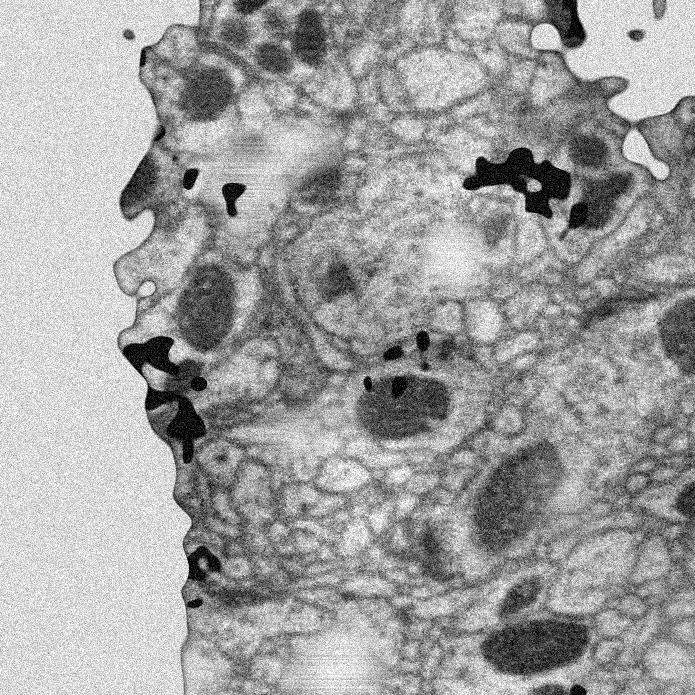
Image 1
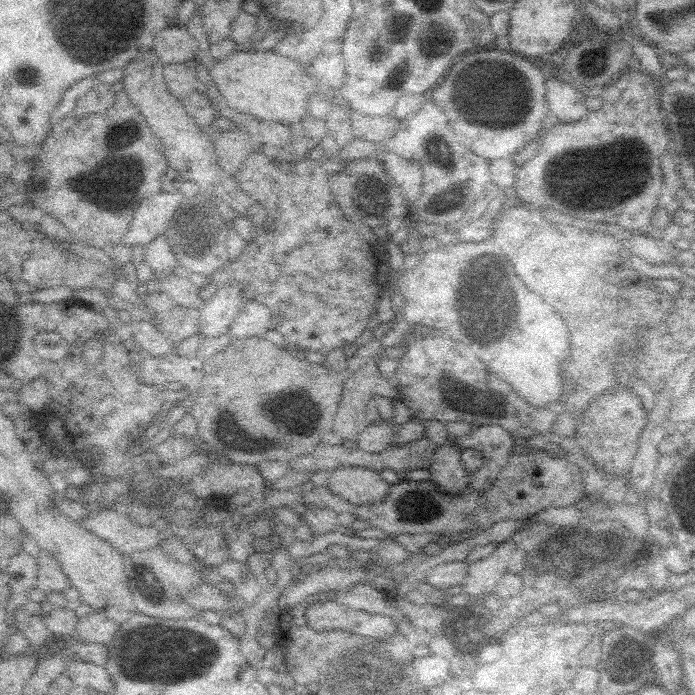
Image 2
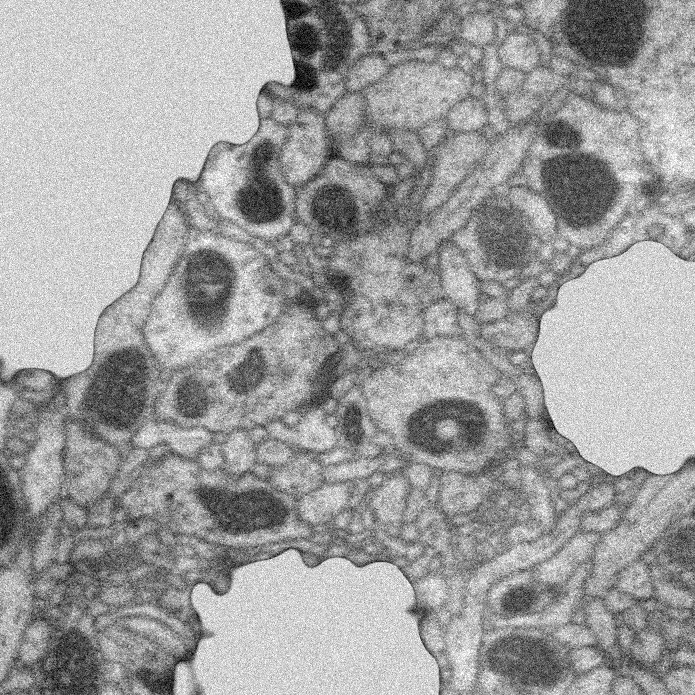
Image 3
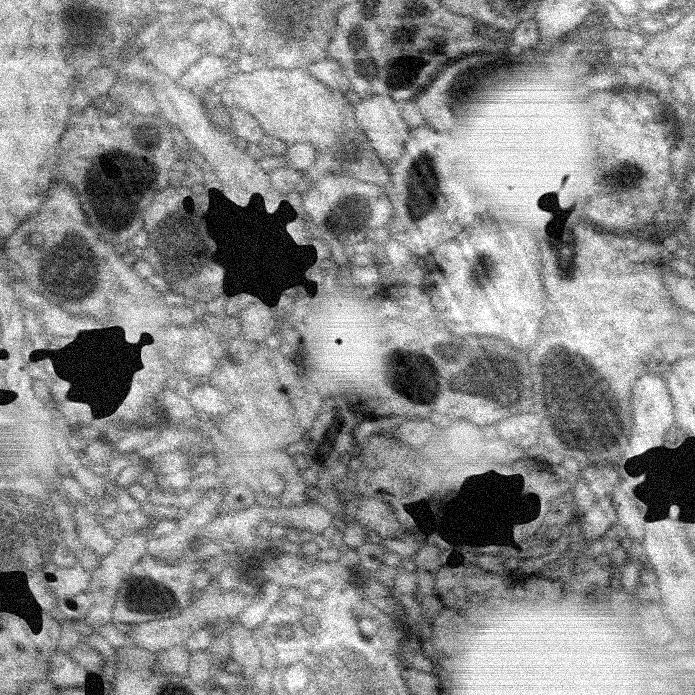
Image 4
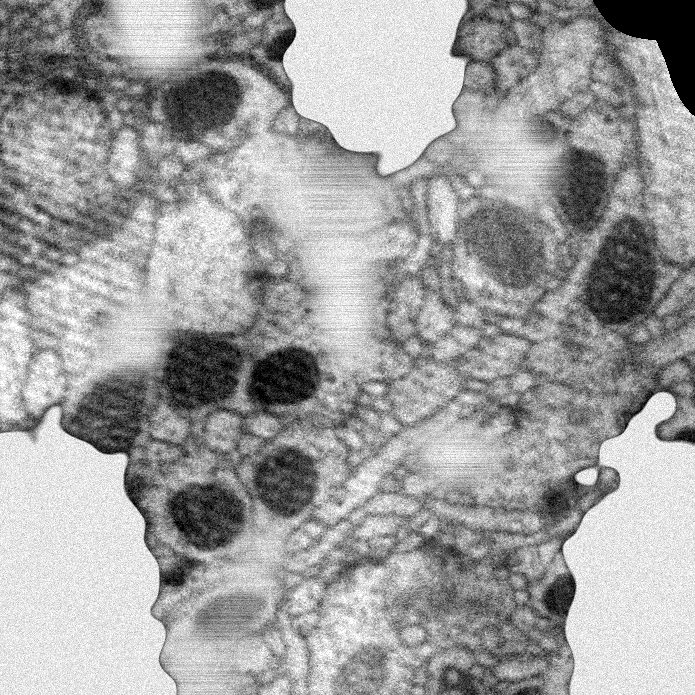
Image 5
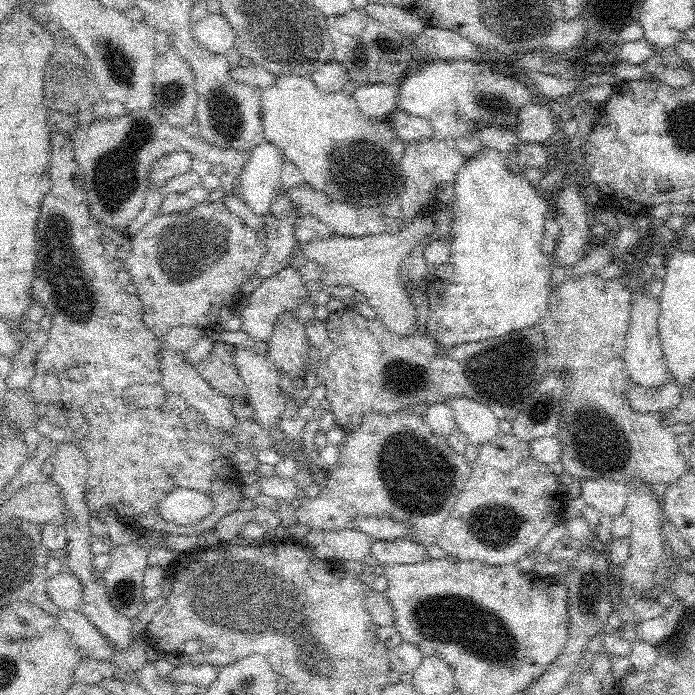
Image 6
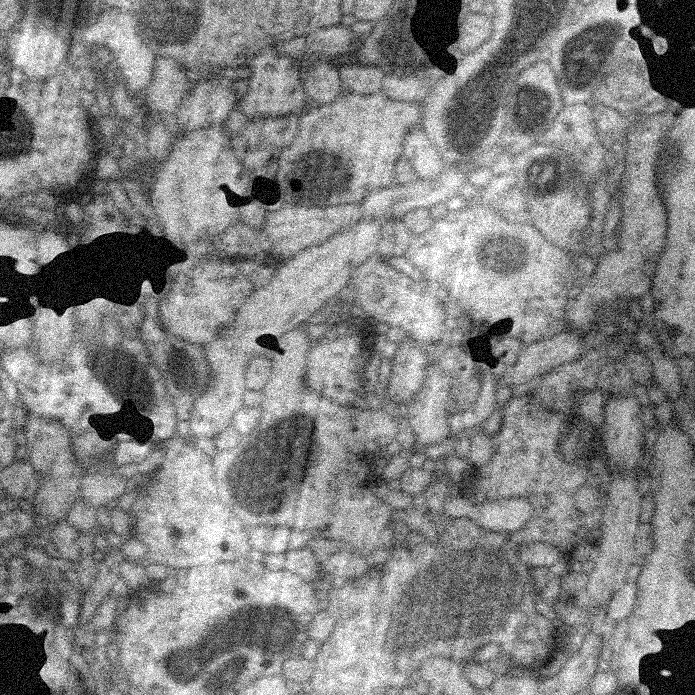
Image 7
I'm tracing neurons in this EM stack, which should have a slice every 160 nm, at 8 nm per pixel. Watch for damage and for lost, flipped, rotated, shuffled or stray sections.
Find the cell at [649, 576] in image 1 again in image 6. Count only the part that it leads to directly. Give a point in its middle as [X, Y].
[65, 589]

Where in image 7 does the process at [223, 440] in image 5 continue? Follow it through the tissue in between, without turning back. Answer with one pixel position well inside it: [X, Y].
[306, 283]

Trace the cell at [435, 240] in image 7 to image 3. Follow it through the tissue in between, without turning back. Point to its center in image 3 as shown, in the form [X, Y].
[498, 241]

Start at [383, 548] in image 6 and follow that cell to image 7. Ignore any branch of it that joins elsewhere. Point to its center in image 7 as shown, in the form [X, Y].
[304, 562]

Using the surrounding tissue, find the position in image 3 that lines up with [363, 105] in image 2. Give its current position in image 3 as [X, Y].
[331, 105]

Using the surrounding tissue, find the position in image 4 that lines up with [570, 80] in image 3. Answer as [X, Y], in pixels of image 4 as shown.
[124, 80]

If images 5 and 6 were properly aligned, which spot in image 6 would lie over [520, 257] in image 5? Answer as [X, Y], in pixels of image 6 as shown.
[174, 257]

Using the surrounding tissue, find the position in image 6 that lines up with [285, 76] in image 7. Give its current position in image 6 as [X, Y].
[409, 76]

